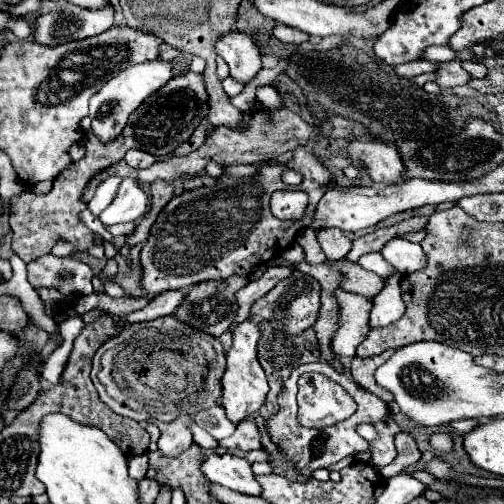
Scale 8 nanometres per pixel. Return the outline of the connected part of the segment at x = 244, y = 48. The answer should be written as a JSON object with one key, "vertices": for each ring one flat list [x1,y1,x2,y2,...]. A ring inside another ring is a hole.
{"vertices":[[232,30,228,34,222,34,214,44,216,54,222,56,230,66,230,76,242,84,248,84,262,68,260,50,256,42,244,32]]}

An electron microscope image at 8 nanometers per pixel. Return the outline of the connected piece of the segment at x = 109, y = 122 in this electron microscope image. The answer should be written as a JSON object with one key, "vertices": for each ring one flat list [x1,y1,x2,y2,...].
{"vertices":[[156,58,156,60,150,60,150,62,142,62,142,64,136,64,136,66,130,66,126,70,122,70,118,76,110,78,106,82,106,86,102,86,102,90,90,100,90,118,92,118,92,130,94,134,108,142,112,138,116,138,126,122,128,122,128,116,132,112,136,112,140,108,140,104,152,96,154,92,158,92,160,88,166,86,166,82,174,76,174,62,172,60,162,60,162,58]]}

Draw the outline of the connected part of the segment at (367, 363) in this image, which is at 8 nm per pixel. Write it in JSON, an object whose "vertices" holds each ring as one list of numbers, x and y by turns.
{"vertices":[[388,349,382,352,380,356,366,358,366,360,364,360,364,358,352,358,352,366,350,366,352,378,354,378,362,388,366,388,366,390,372,392,374,396,378,396,378,398,386,402,386,404,394,402,394,396,389,391,384,390,382,386,376,384,374,372,376,372,376,368,378,368,380,364,384,364,394,352,394,349]]}

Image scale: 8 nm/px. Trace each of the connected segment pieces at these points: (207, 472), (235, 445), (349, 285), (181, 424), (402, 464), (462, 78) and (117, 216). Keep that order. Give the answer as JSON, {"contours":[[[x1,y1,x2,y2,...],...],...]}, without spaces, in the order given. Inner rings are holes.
{"contours":[[[212,452,210,456,204,454,200,458,200,470,214,484,220,484,220,486,226,486,230,490,250,494,250,496,260,494,260,486,254,480,250,462,240,456,234,456,228,452,226,454]],[[252,418,242,420,236,426,236,432,230,438,224,438,218,442,218,446,228,450,260,450,260,434,254,426]],[[338,260,336,268,344,272,342,290,346,290,346,292,356,292,356,294,364,294,364,296,376,296,384,286,384,282,382,282,382,278,378,274,372,274,372,272,360,268,358,264]],[[180,416,170,424,164,424,164,422,158,424,162,430,162,436,158,440,158,450,166,458,176,458,192,446,192,434,188,430,190,420,192,420,190,416]],[[398,432,398,434,394,436,394,440,396,440,398,456,394,458,394,462,390,462,388,466,384,466,384,468,380,470,380,474,382,474,384,478,396,476,396,474,402,472,404,468,416,464,416,462,420,460,420,456,422,456,420,450,418,450,416,444,414,444,414,438,412,438,408,432]],[[450,60,450,62,440,64,436,82,440,84,440,88,454,88,454,86,464,86,464,84,468,84,468,82,470,82,470,76,468,76,468,72,460,66,460,62]],[[124,178,114,202,98,216,102,224,134,222,148,212,150,196,134,178]]]}

